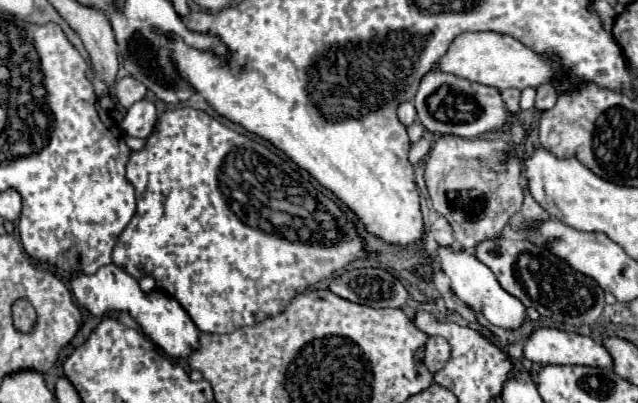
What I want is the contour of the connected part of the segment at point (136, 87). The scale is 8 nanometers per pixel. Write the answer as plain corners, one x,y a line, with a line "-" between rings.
124,77
116,83
116,101
126,109
132,107
136,101
142,101
146,93
148,93
146,85
136,81
134,77

